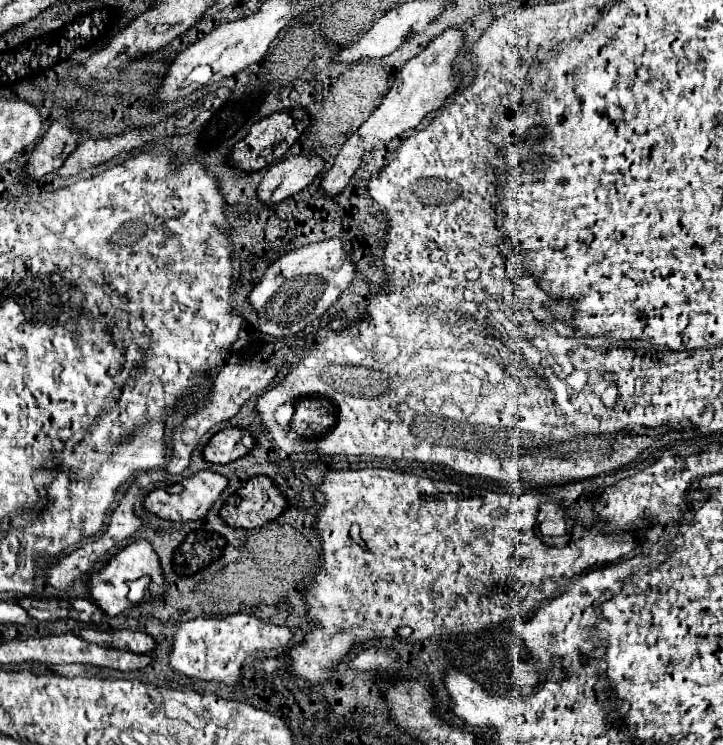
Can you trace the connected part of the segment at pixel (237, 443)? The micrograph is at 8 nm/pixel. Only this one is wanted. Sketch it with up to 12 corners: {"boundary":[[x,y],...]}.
{"boundary":[[226,427],[204,447],[204,459],[230,463],[250,453],[248,429]]}

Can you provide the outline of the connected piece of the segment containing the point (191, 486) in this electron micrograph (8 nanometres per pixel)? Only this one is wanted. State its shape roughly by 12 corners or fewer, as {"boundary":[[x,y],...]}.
{"boundary":[[198,471],[180,493],[152,491],[144,507],[162,519],[204,519],[230,479]]}

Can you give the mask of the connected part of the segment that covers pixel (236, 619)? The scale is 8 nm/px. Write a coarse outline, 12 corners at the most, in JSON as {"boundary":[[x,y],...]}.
{"boundary":[[246,613],[178,627],[170,667],[234,687],[292,631]]}

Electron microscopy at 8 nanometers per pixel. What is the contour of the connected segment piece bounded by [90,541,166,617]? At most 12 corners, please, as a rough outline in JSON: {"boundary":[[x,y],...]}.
{"boundary":[[148,541],[118,551],[90,577],[90,595],[108,617],[132,607],[128,581],[154,577],[166,589]]}

